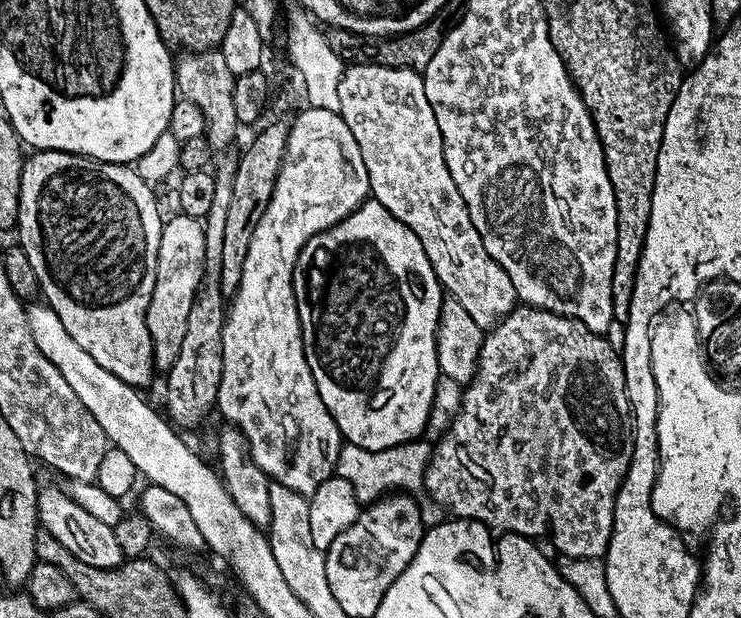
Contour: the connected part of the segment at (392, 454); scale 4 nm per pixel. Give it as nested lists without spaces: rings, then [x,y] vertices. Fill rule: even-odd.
[[[417,438],[409,440],[407,444],[399,444],[397,448],[387,448],[377,452],[347,442],[341,443],[335,475],[346,478],[346,482],[354,486],[354,494],[364,506],[375,504],[380,497],[395,493],[397,490],[419,493],[424,470],[428,467],[428,458],[433,449],[433,445],[427,444],[426,441],[427,439]]]

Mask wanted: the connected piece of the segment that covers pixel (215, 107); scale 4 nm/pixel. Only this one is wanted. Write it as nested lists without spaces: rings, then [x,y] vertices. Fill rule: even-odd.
[[[219,50],[206,52],[188,52],[175,61],[176,86],[179,95],[198,106],[200,116],[204,120],[204,136],[213,150],[227,149],[238,131],[238,123],[234,112],[233,93],[236,77],[230,74],[226,66],[226,58],[222,58]]]

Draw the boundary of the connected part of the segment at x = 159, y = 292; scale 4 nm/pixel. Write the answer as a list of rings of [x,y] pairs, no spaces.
[[[175,215],[164,220],[162,238],[158,242],[154,294],[146,310],[146,326],[152,339],[152,363],[161,370],[172,368],[174,358],[178,358],[178,350],[182,350],[186,318],[190,318],[190,306],[194,306],[196,292],[200,289],[204,277],[206,238],[203,223],[195,216]]]

